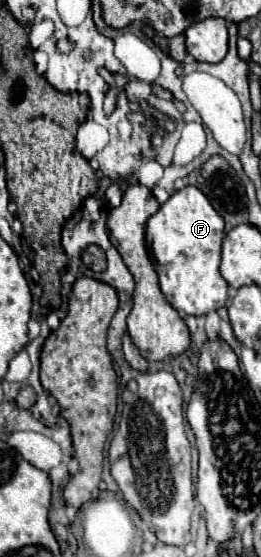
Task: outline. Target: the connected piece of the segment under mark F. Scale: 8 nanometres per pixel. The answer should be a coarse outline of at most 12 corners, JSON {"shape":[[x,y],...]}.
{"shape":[[199,188],[147,220],[161,290],[175,310],[225,306],[225,222]]}

